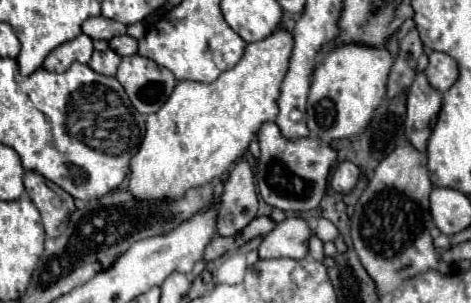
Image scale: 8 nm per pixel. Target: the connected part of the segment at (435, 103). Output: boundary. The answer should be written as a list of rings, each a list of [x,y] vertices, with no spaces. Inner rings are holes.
[[[419,73],[407,95],[407,121],[405,121],[405,137],[411,139],[411,143],[415,143],[419,151],[427,149],[427,139],[441,111],[441,103],[443,95],[431,87],[425,73]]]

